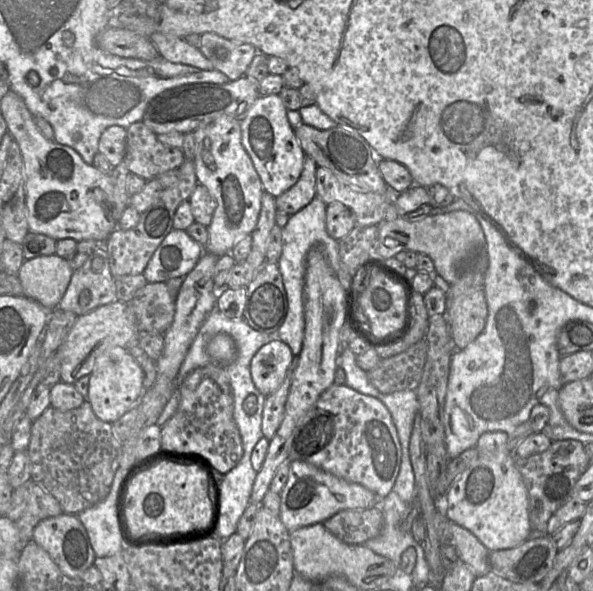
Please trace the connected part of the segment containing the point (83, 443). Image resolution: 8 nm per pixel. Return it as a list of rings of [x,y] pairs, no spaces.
[[[88,400],[68,411],[49,406],[32,422],[27,448],[31,480],[53,495],[64,513],[77,515],[108,496],[121,462],[121,446],[112,424],[97,418]]]

